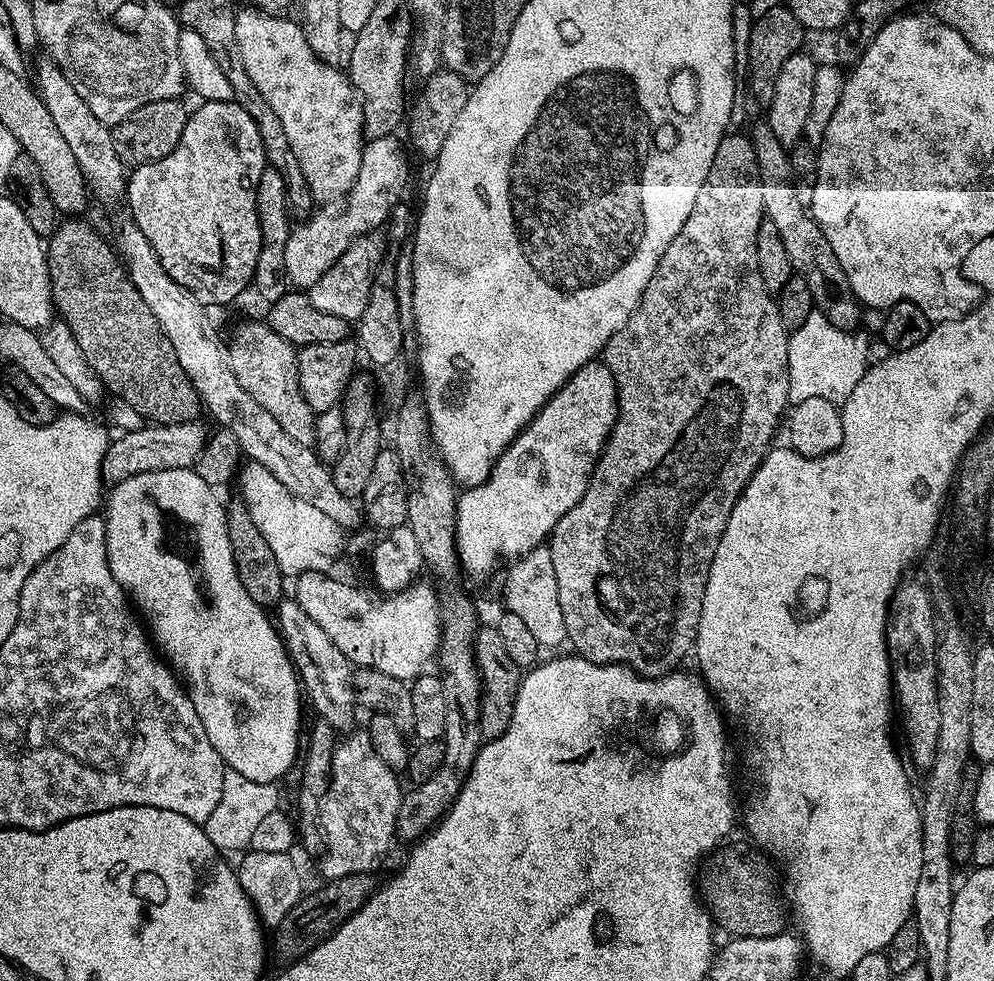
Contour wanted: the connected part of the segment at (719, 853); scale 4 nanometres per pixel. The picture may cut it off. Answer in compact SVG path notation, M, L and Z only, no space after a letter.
M721 846L711 853L710 859L703 865L698 876L698 892L703 903L710 909L715 927L725 928L729 932L727 935L732 938L779 936L786 928L784 924L786 908L782 903L781 893L780 896L776 893L773 861L755 846L749 846L745 852L740 848L728 847Z

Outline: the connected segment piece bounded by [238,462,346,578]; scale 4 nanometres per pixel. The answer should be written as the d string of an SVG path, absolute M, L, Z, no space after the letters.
M248 462L239 469L239 495L250 510L250 518L262 530L270 550L274 550L274 558L278 558L278 566L285 577L295 578L304 572L323 572L331 569L336 555L341 555L345 547L345 533L331 518L310 506L290 490L286 490L278 479L266 470L265 466Z

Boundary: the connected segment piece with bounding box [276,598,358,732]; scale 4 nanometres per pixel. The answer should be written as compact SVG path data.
M285 598L276 608L276 624L288 656L296 669L297 677L301 682L305 697L310 698L313 708L321 719L330 722L332 728L338 732L351 729L355 724L354 718L358 713L356 692L353 690L353 665L342 654L338 646L331 642L325 630L318 622L311 619L310 614L298 606L294 598Z

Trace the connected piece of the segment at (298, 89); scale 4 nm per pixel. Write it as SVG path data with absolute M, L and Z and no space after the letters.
M245 6L236 12L234 38L238 38L238 54L242 54L246 74L282 121L282 130L298 158L313 201L320 206L343 201L358 176L366 143L364 111L347 75L339 67L319 60L292 18L270 18Z

